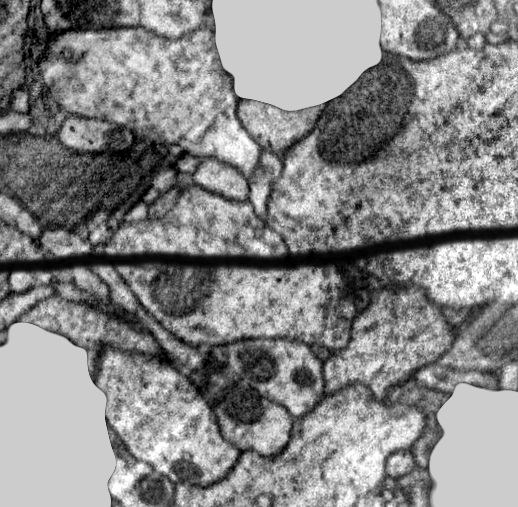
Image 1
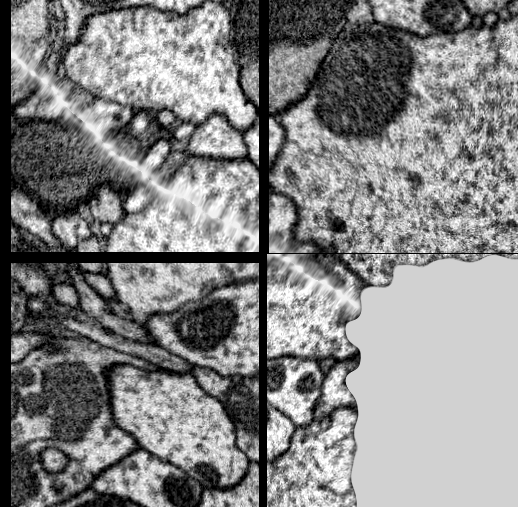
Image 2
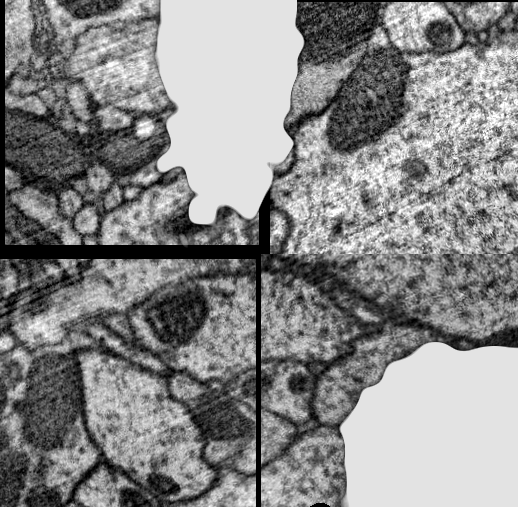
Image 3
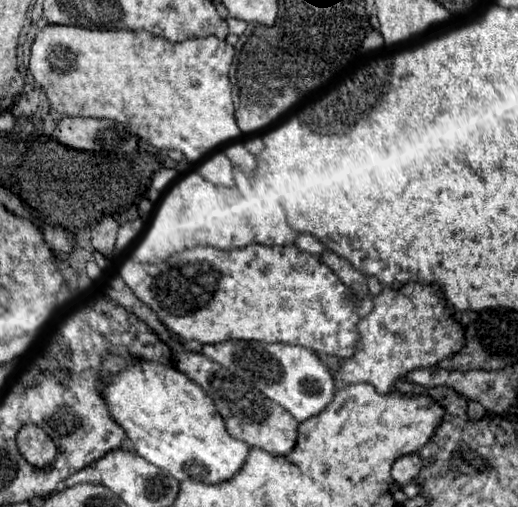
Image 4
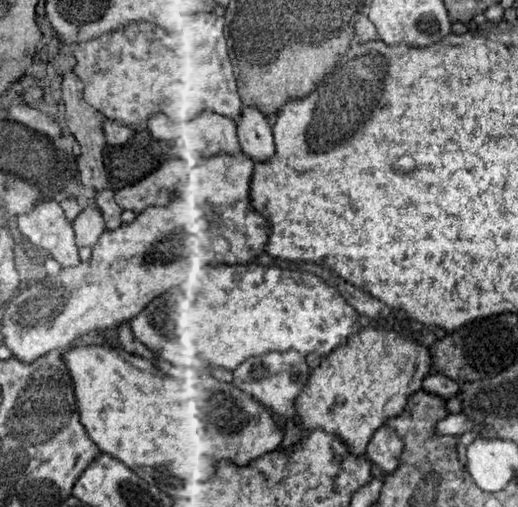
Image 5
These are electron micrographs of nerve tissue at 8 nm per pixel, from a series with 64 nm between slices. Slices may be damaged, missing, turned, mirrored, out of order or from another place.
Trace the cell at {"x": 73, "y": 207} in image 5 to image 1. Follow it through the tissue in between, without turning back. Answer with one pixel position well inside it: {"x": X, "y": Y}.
{"x": 63, "y": 243}

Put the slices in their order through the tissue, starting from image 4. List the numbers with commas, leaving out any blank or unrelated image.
4, 1, 2, 3, 5

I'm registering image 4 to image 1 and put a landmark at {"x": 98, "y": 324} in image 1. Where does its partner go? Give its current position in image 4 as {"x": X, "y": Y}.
{"x": 90, "y": 314}

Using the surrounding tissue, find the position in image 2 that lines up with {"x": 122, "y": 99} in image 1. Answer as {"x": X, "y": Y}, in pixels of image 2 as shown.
{"x": 132, "y": 76}

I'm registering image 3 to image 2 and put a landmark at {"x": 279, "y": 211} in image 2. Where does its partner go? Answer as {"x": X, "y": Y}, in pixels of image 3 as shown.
{"x": 279, "y": 225}

